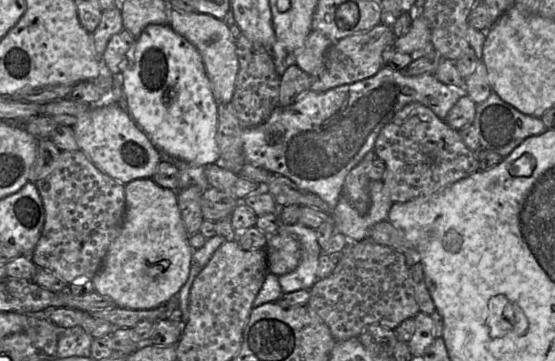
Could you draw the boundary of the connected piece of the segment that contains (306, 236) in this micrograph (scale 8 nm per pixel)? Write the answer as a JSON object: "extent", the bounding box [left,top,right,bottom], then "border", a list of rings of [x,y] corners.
{"extent":[276,206,321,293],"border":[[[277,206],[278,229],[276,233],[296,237],[301,244],[301,260],[294,271],[278,276],[279,284],[284,293],[297,290],[310,290],[318,280],[317,270],[321,248],[318,244],[316,230],[301,223],[283,224],[280,220],[281,207]]]}

